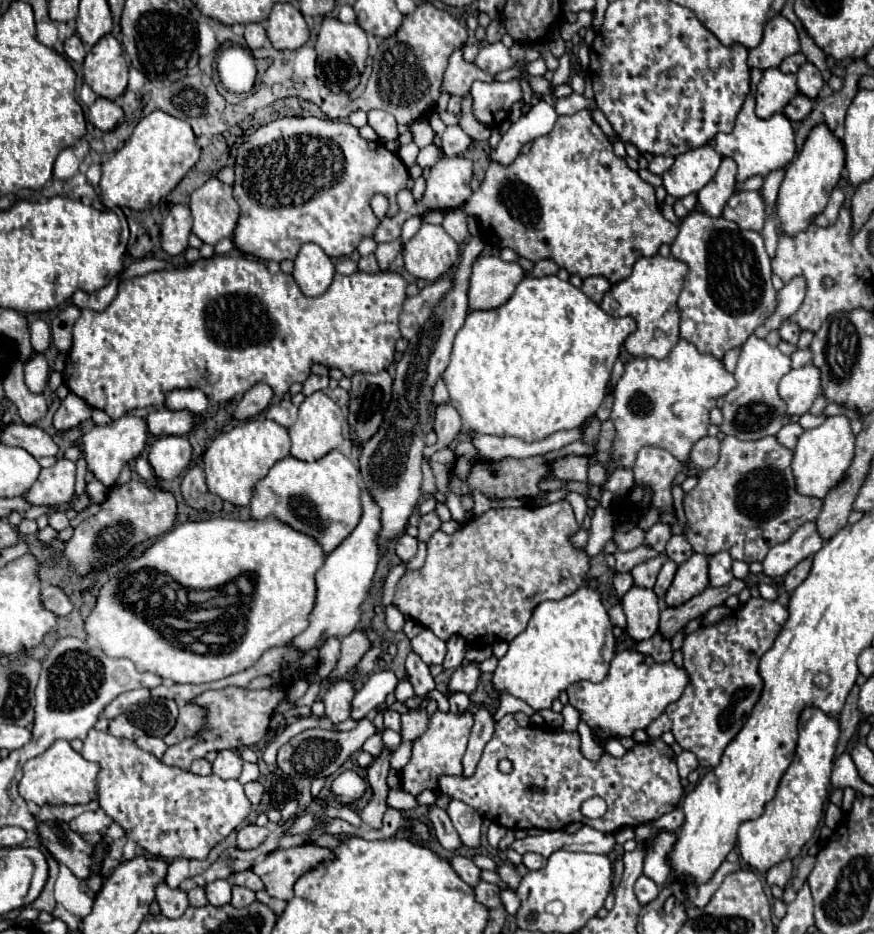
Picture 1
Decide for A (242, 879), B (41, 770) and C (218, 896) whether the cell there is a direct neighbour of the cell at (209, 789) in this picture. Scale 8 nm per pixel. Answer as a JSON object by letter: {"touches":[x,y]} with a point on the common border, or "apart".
{"A":"apart","B":{"touches":[98,773]},"C":"apart"}

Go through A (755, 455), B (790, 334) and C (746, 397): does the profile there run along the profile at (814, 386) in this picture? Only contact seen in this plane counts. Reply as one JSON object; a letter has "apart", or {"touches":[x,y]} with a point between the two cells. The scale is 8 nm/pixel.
{"A":"apart","B":"apart","C":{"touches":[780,394]}}

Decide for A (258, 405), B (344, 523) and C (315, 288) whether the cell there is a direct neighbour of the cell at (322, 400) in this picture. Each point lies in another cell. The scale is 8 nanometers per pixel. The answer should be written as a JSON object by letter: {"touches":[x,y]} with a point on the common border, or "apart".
{"A":"apart","B":{"touches":[316,459]},"C":"apart"}

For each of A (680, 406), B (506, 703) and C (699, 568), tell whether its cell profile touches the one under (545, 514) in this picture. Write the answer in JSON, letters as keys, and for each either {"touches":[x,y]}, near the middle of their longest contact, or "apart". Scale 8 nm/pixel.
{"A":"apart","B":"apart","C":"apart"}

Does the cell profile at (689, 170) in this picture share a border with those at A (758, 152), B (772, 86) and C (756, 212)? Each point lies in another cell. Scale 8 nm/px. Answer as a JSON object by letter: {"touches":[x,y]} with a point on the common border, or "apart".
{"A":{"touches":[717,152]},"B":"apart","C":"apart"}

